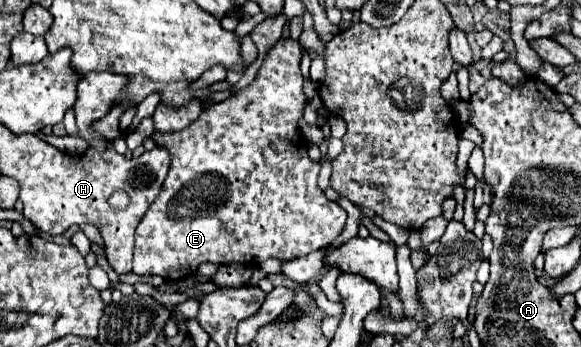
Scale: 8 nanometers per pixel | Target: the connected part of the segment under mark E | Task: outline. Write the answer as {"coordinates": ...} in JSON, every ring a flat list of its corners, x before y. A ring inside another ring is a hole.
{"coordinates":[[279,39,265,55,263,65,259,67,255,79,251,81,251,85,247,85,245,89,237,91,231,99,221,101,211,105,209,109,202,111,201,115,192,123,189,123,183,131,177,133,153,133,151,137,165,147,171,155,173,155,173,163,169,169,169,175,161,187,161,193,157,195,157,199,151,203,149,211,143,215,141,223,137,225,135,231,135,251,133,251,133,273,137,275,159,275,163,279,185,279,185,275,191,275,197,271,197,267,205,261,217,263,217,265,225,265,225,263,243,263,243,265,259,265,261,261,273,257,273,259,281,259,281,261,289,261,289,259,297,259,303,257,311,251,317,249,325,249,327,245,331,245,343,231,345,221,347,221,347,211,339,205,333,203,325,197,325,193,317,187,317,175,319,175,319,163,311,161,307,155,307,141,303,141,301,133,299,133,299,119,303,117,303,107,305,107,305,93,303,93,303,77,299,71,299,61,301,61,301,47,297,41,293,39]]}

